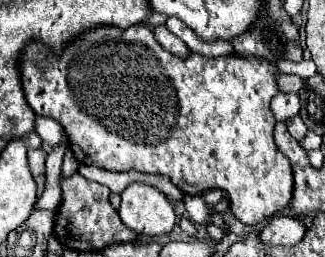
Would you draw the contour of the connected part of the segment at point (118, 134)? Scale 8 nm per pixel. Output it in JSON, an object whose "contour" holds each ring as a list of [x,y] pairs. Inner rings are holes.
{"contour":[[[135,24],[127,30],[115,28],[115,26],[99,26],[99,28],[91,28],[87,32],[83,32],[81,36],[73,38],[63,50],[61,54],[55,54],[47,44],[39,42],[39,40],[31,40],[25,50],[19,56],[19,72],[21,72],[21,84],[23,84],[23,92],[25,92],[25,100],[31,106],[31,110],[39,116],[45,118],[53,118],[57,120],[69,138],[69,146],[75,154],[75,158],[81,164],[87,166],[99,166],[103,170],[113,170],[113,172],[125,172],[125,170],[137,170],[137,172],[149,172],[149,174],[161,174],[167,176],[179,190],[183,190],[189,196],[201,196],[207,190],[219,188],[225,190],[231,198],[231,210],[233,216],[243,222],[245,226],[257,226],[267,222],[271,216],[275,216],[279,210],[285,210],[287,204],[291,202],[291,190],[293,190],[293,168],[291,162],[287,160],[287,156],[283,156],[279,152],[279,148],[273,142],[273,128],[275,128],[275,116],[271,114],[269,102],[271,98],[279,92],[277,86],[277,76],[281,74],[281,70],[265,60],[265,58],[257,58],[257,56],[241,56],[241,54],[227,54],[227,56],[219,56],[219,58],[205,58],[201,54],[189,54],[187,58],[175,56],[165,52],[157,40],[153,38],[153,32],[149,26],[145,24]]]}

